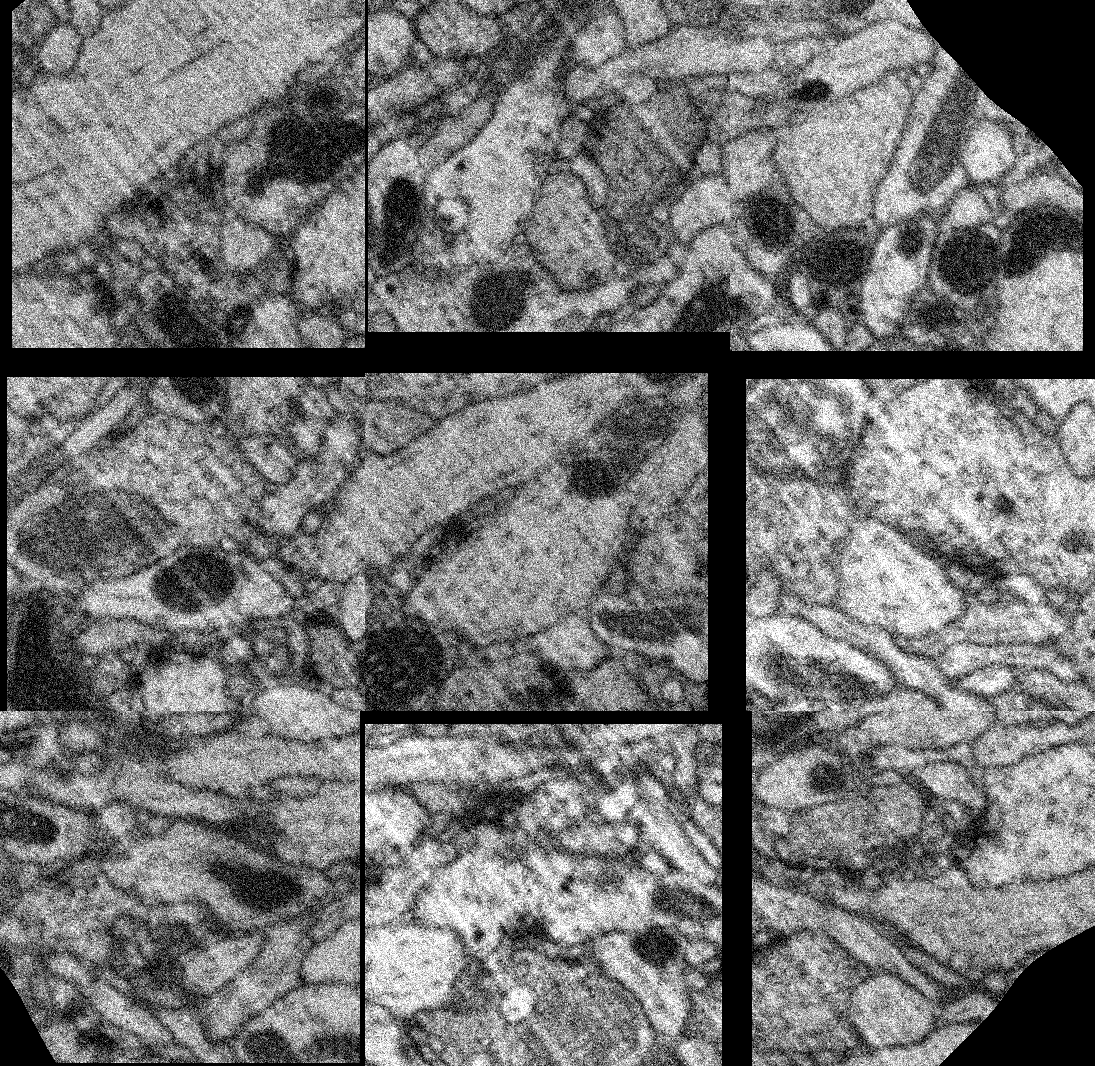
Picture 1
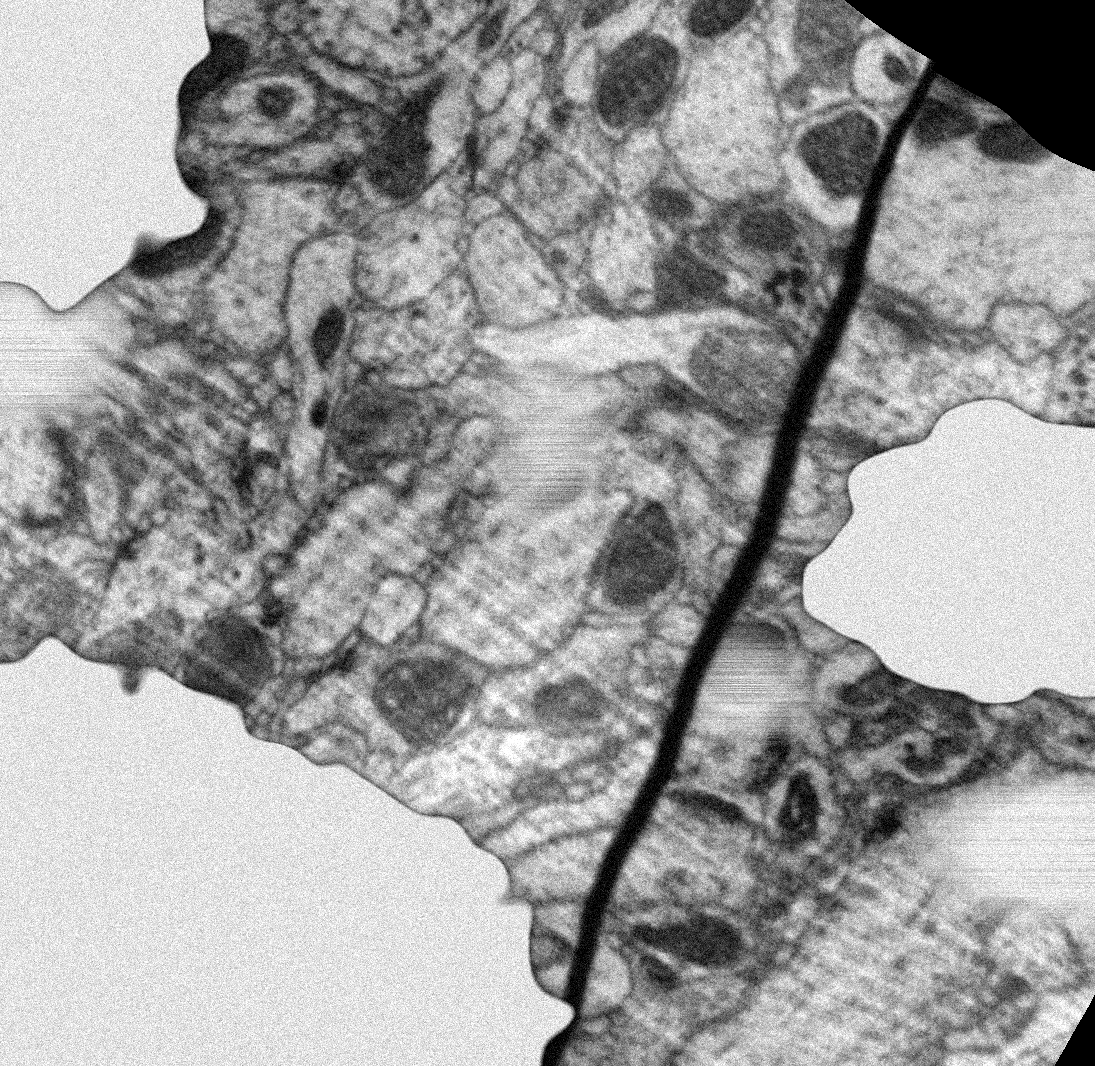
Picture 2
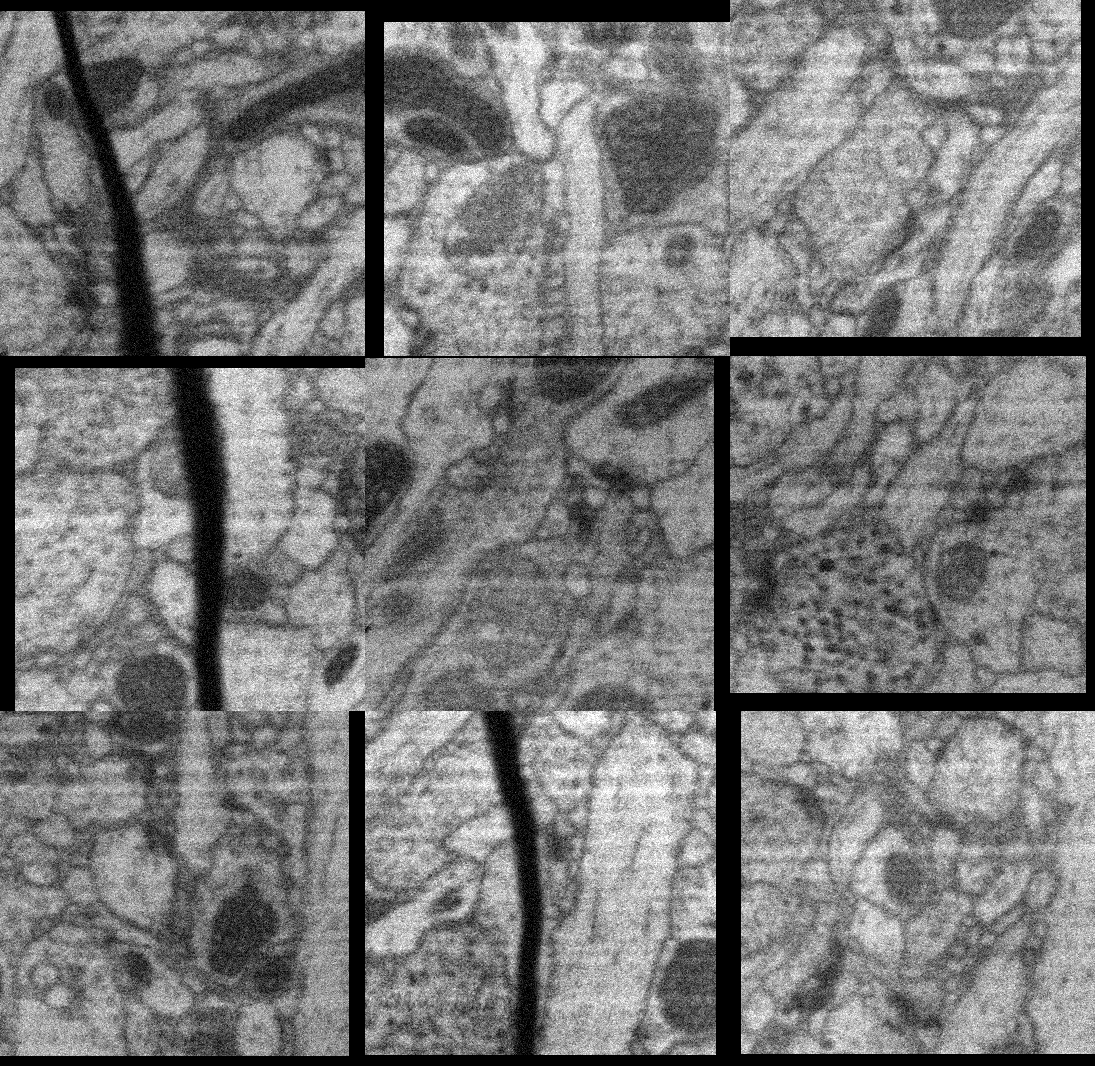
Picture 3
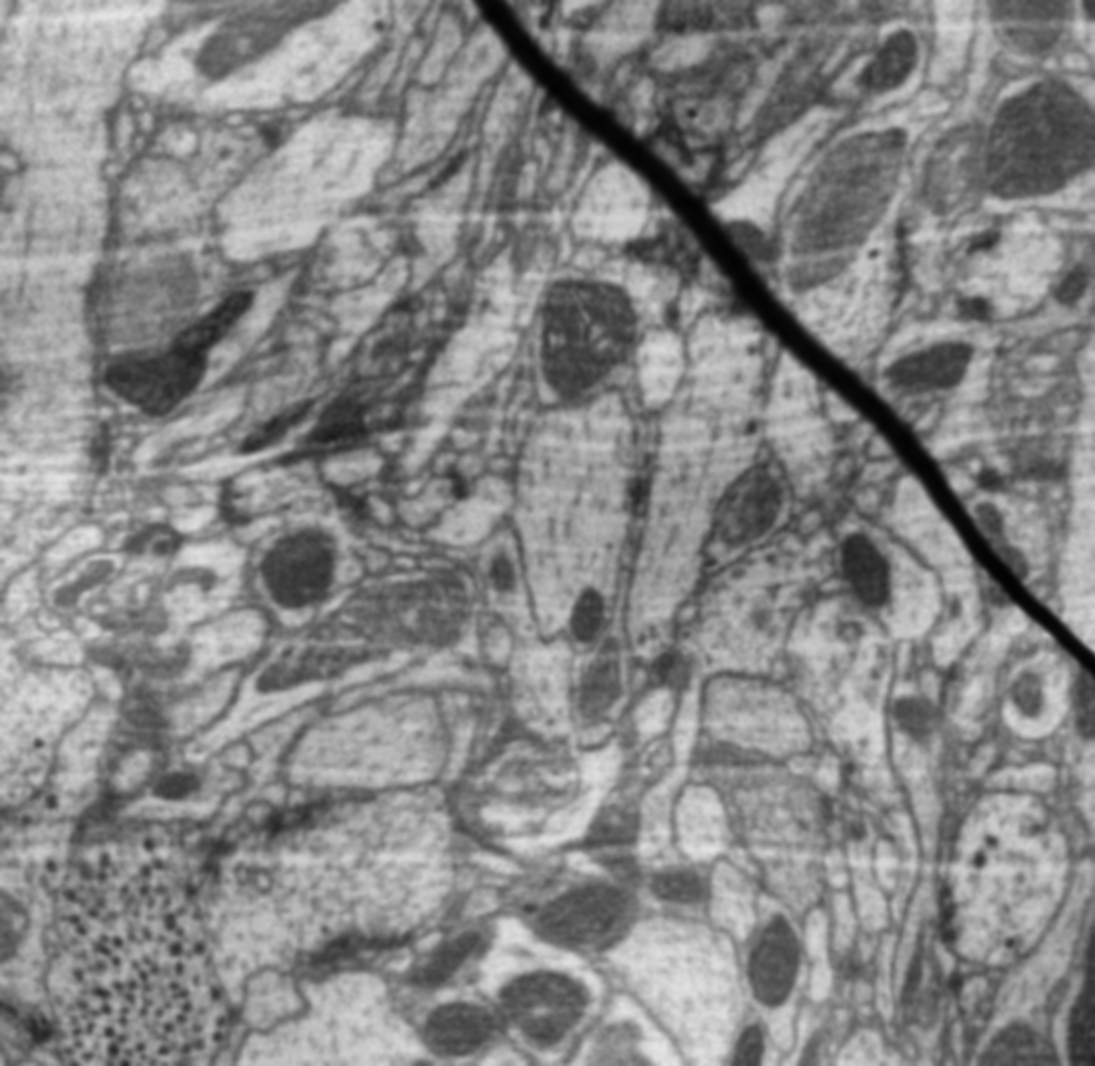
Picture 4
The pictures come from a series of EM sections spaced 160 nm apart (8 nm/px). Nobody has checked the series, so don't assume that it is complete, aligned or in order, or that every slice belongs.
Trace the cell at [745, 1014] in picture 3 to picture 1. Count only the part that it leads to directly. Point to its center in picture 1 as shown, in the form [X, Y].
[753, 54]

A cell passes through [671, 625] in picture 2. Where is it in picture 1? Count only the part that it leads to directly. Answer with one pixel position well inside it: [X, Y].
[571, 642]

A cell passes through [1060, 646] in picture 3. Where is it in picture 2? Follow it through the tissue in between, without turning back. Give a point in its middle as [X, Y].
[1025, 331]

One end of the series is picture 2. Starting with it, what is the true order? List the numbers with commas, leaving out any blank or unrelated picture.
2, 4, 1, 3

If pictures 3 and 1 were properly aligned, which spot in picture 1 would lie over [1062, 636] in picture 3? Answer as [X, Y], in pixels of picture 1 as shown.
[1073, 421]

